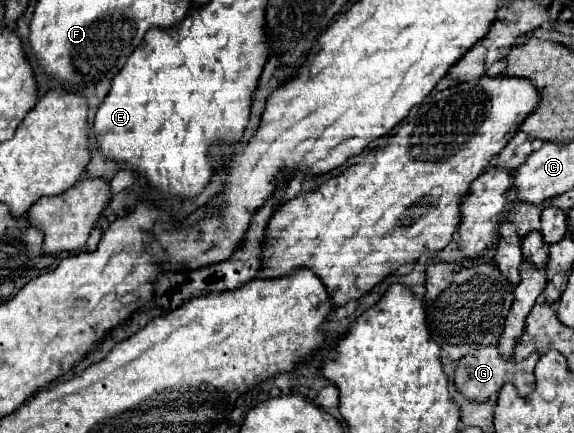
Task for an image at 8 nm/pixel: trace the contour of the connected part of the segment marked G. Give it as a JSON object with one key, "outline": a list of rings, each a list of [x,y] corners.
{"outline":[[[489,345],[489,347],[477,347],[473,349],[471,355],[463,357],[457,365],[457,371],[455,371],[455,387],[461,395],[465,395],[469,401],[477,401],[477,403],[483,403],[483,401],[489,401],[491,395],[495,395],[505,383],[513,383],[517,387],[517,393],[521,397],[527,397],[533,387],[535,387],[535,375],[533,375],[533,369],[535,369],[535,363],[539,359],[539,353],[533,353],[529,355],[527,359],[523,359],[521,363],[513,363],[513,361],[507,361],[507,359],[501,359],[499,351],[495,345]]]}

